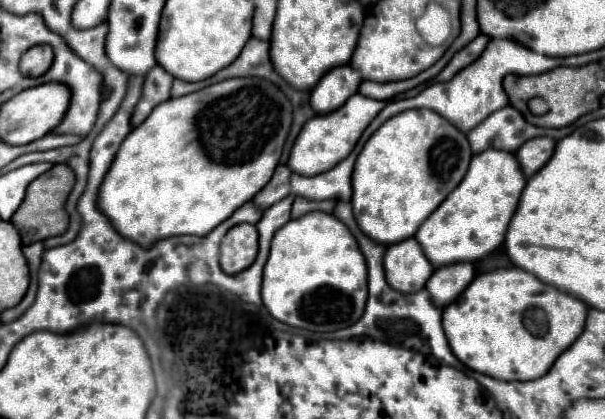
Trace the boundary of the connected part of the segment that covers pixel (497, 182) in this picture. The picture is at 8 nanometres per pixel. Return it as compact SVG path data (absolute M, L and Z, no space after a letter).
M489 149L481 155L473 155L463 181L429 215L429 219L425 219L415 235L433 267L437 269L461 261L473 263L485 257L489 251L495 251L505 241L507 225L517 209L525 183L527 177L521 171L515 153Z

